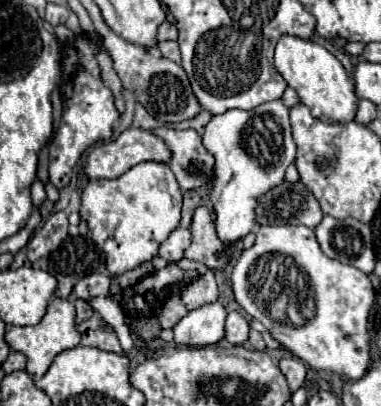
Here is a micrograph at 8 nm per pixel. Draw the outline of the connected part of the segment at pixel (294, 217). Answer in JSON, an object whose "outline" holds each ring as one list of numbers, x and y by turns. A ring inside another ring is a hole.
{"outline":[[283,180,277,188,271,188,257,200,257,224,301,224,307,228,315,228,321,218,321,206,317,198,305,188,305,184]]}

